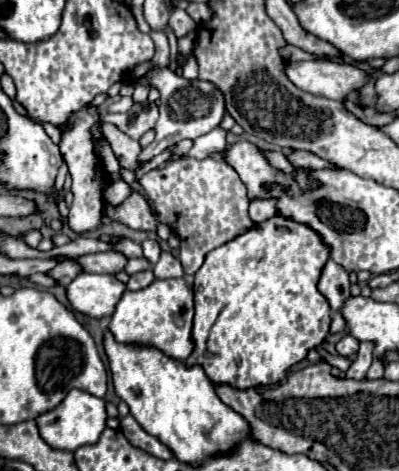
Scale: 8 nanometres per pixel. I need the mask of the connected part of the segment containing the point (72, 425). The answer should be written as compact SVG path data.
M70 390L68 396L60 402L60 406L36 416L36 424L40 430L40 436L44 438L46 444L58 450L70 450L74 452L76 448L84 444L94 444L102 430L106 428L106 410L104 410L104 400L96 398L84 390Z

